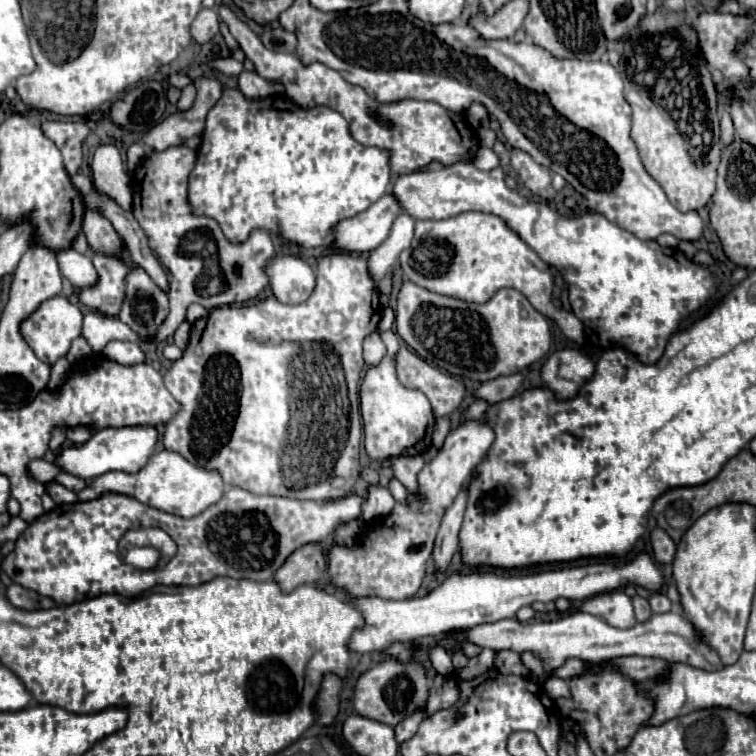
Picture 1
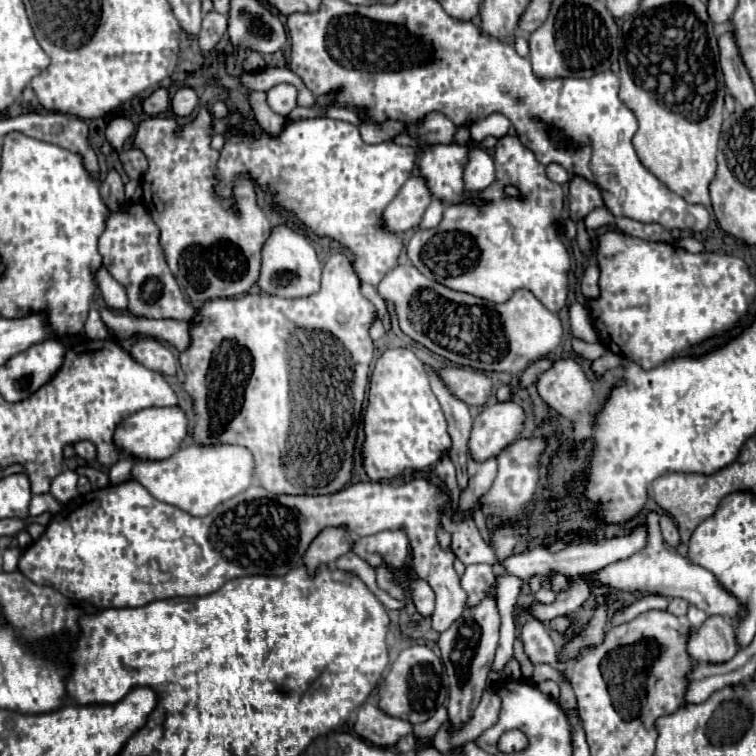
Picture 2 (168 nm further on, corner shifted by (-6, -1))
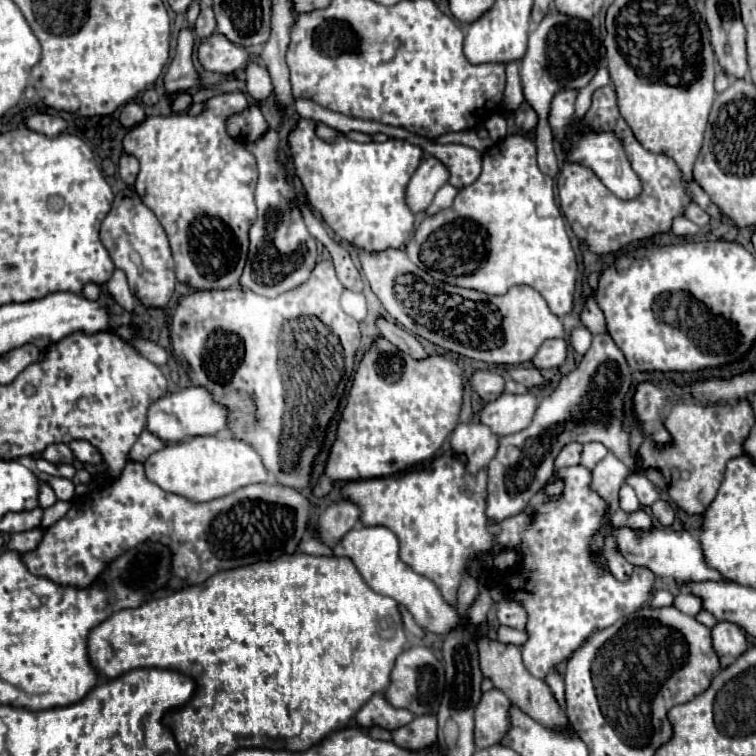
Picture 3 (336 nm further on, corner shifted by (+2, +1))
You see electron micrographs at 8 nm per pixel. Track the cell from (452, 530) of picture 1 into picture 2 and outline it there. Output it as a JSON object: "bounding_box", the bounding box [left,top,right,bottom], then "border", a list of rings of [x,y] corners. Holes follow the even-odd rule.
{"bounding_box":[459,455,497,513],"border":[[[471,455],[467,457],[467,471],[469,471],[469,485],[461,493],[459,509],[461,513],[467,513],[477,507],[477,499],[489,491],[495,475],[497,475],[497,459],[491,457],[487,461],[475,461]]]}

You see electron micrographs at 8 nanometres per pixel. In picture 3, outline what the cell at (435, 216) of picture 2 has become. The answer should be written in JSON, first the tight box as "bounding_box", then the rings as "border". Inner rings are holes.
{"bounding_box":[425,183,457,217],"border":[[[445,183],[445,185],[435,193],[435,199],[433,199],[433,203],[429,205],[429,209],[425,211],[425,215],[431,217],[433,213],[439,213],[439,211],[447,209],[447,207],[453,203],[453,197],[455,197],[455,195],[457,195],[457,189]]]}

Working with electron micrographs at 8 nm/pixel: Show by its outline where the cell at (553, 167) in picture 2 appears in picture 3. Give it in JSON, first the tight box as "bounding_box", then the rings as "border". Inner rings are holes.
{"bounding_box":[521,11,605,177],"border":[[[551,11],[543,17],[539,27],[533,33],[529,33],[529,45],[521,65],[521,85],[525,101],[539,115],[535,145],[537,145],[537,163],[545,175],[555,177],[559,171],[553,149],[553,135],[547,125],[547,113],[553,95],[559,89],[583,89],[593,79],[597,69],[603,65],[605,65],[603,37],[601,31],[591,25],[591,21],[581,21],[559,11]]]}

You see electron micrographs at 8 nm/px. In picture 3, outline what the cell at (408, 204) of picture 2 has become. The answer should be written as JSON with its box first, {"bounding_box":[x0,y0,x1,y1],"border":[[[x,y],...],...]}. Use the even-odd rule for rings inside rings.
{"bounding_box":[405,157,449,213],"border":[[[427,157],[417,167],[405,189],[405,201],[411,213],[423,213],[431,205],[437,189],[443,187],[447,179],[449,179],[449,171],[435,157]]]}

